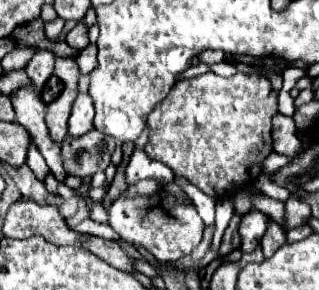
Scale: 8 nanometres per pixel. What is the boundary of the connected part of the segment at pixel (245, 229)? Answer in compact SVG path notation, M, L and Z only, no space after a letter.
M252 210L244 215L238 230L241 251L252 251L258 245L258 241L261 241L266 231L268 219L267 215L258 210Z

